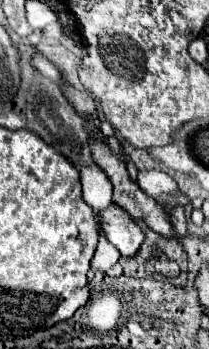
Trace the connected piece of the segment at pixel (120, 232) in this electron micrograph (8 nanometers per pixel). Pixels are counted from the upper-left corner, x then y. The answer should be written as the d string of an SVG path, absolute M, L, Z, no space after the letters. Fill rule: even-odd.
M118 206L106 208L102 216L104 220L108 220L104 228L108 242L114 244L124 258L134 258L144 240L144 232L140 230L140 226L134 220L130 220L126 210Z

